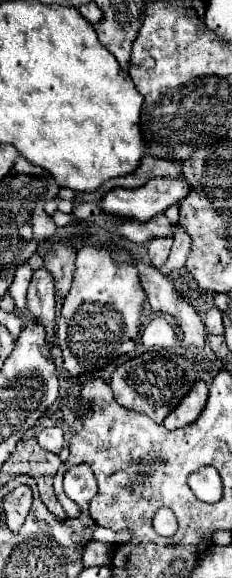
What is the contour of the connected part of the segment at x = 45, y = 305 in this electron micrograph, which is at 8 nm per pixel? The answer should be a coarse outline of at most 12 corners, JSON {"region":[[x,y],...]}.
{"region":[[47,269],[33,273],[27,311],[55,345],[55,285]]}

